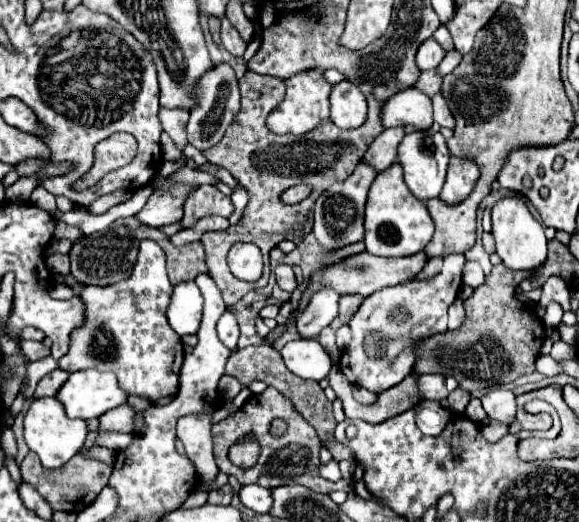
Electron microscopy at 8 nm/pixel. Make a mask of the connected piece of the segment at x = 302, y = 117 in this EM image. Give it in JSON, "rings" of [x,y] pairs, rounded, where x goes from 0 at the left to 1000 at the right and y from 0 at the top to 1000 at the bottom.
{"rings":[[[520,138],[492,153],[492,192],[465,218],[465,249],[475,257],[527,257],[551,234],[568,230],[568,172],[572,161],[558,153],[554,138]]]}

